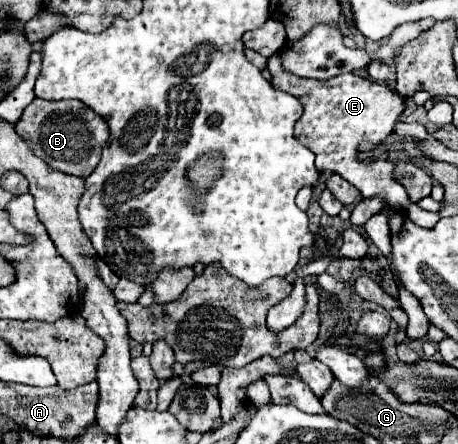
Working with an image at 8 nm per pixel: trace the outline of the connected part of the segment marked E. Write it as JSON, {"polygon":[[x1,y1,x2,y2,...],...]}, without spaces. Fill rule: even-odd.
{"polygon":[[277,54,269,58,267,66,271,72,271,86,275,86,275,90,293,94,303,104,303,114,295,124,295,136,317,156,317,170,341,174,347,182,355,184,365,198,383,194,393,210,407,210,409,198,404,186,392,177,394,166,390,161,378,161,375,164,357,162,357,146,361,142,381,142,387,138,387,134,391,134,393,124,403,110,403,98,399,98,387,86,381,86,369,78,361,78,359,74,341,74,327,82,295,78,295,74,281,70]]}

